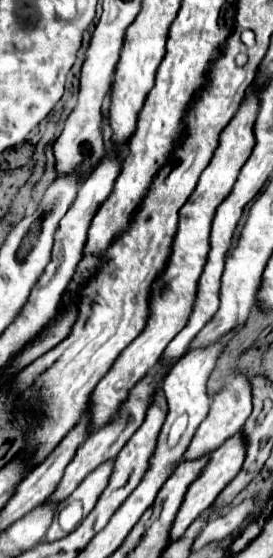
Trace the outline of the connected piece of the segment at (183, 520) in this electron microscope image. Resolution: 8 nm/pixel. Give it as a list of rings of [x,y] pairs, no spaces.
[[[237,432],[237,436],[233,436],[233,440],[227,440],[225,444],[221,444],[221,448],[219,448],[217,452],[213,452],[213,456],[211,456],[209,464],[205,466],[203,474],[189,486],[187,496],[185,496],[185,502],[183,502],[179,514],[177,514],[175,522],[173,522],[173,528],[171,528],[171,542],[177,540],[177,538],[181,538],[183,532],[187,530],[187,526],[189,526],[205,508],[209,508],[209,506],[217,500],[217,496],[223,492],[225,484],[229,484],[229,480],[233,480],[233,476],[237,476],[237,472],[241,470],[241,464],[243,464],[243,462],[245,462],[245,448],[241,448],[241,432]]]

